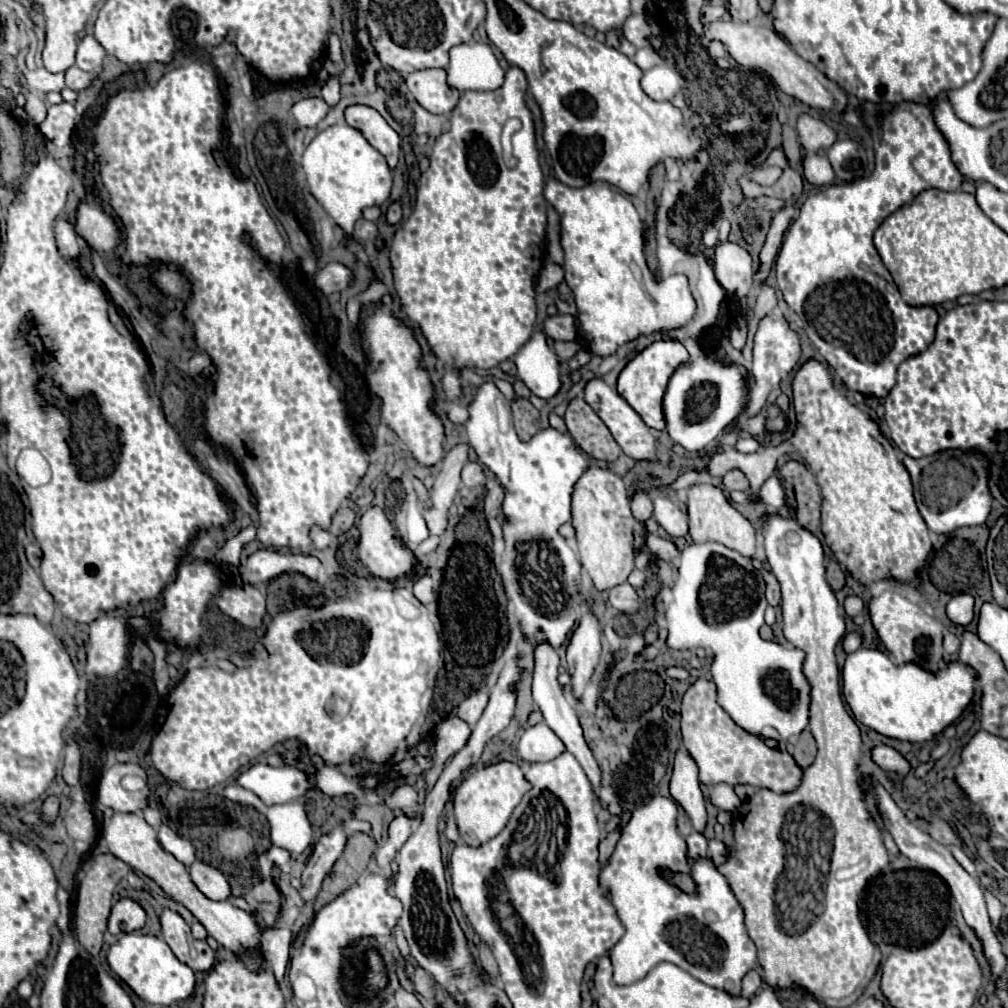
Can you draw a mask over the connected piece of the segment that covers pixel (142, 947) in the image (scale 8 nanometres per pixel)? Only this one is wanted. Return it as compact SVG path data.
M123 934L117 944L107 952L109 968L145 1002L169 1006L177 1000L185 1000L193 994L195 974L193 970L179 962L165 940L149 934Z

